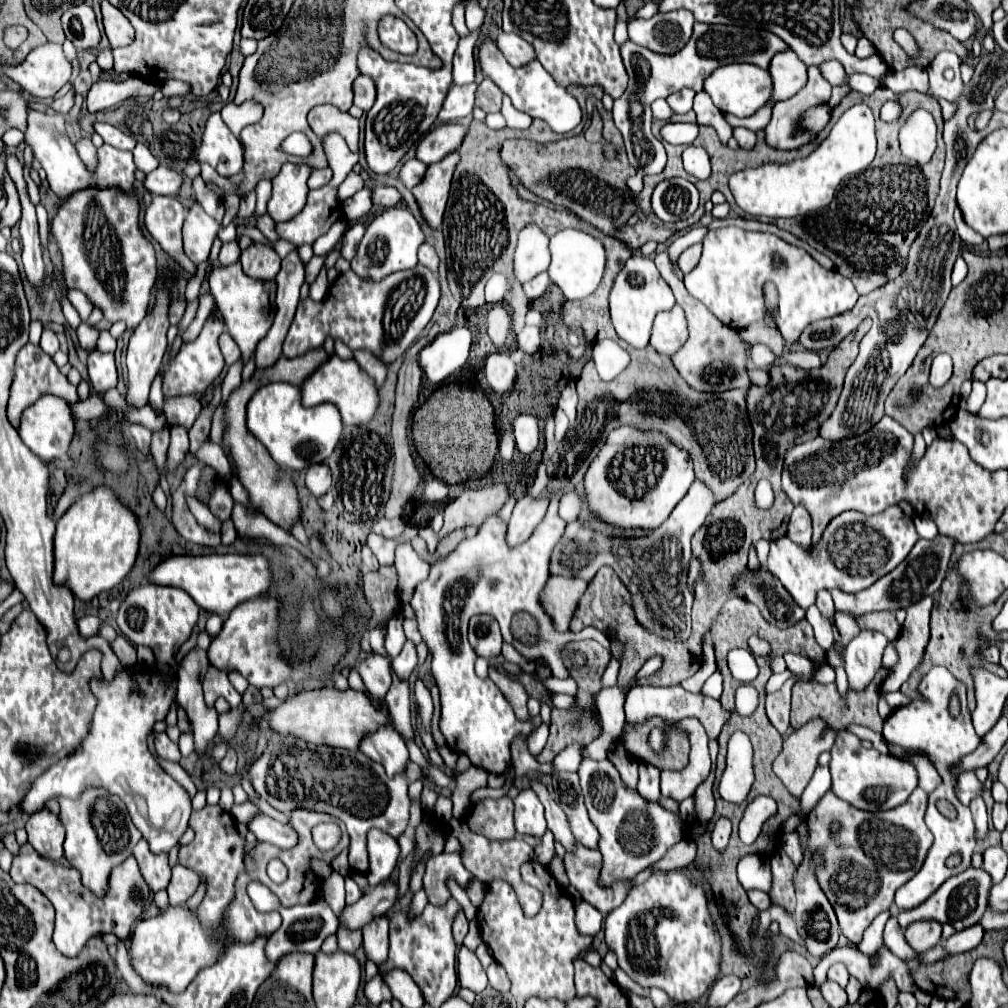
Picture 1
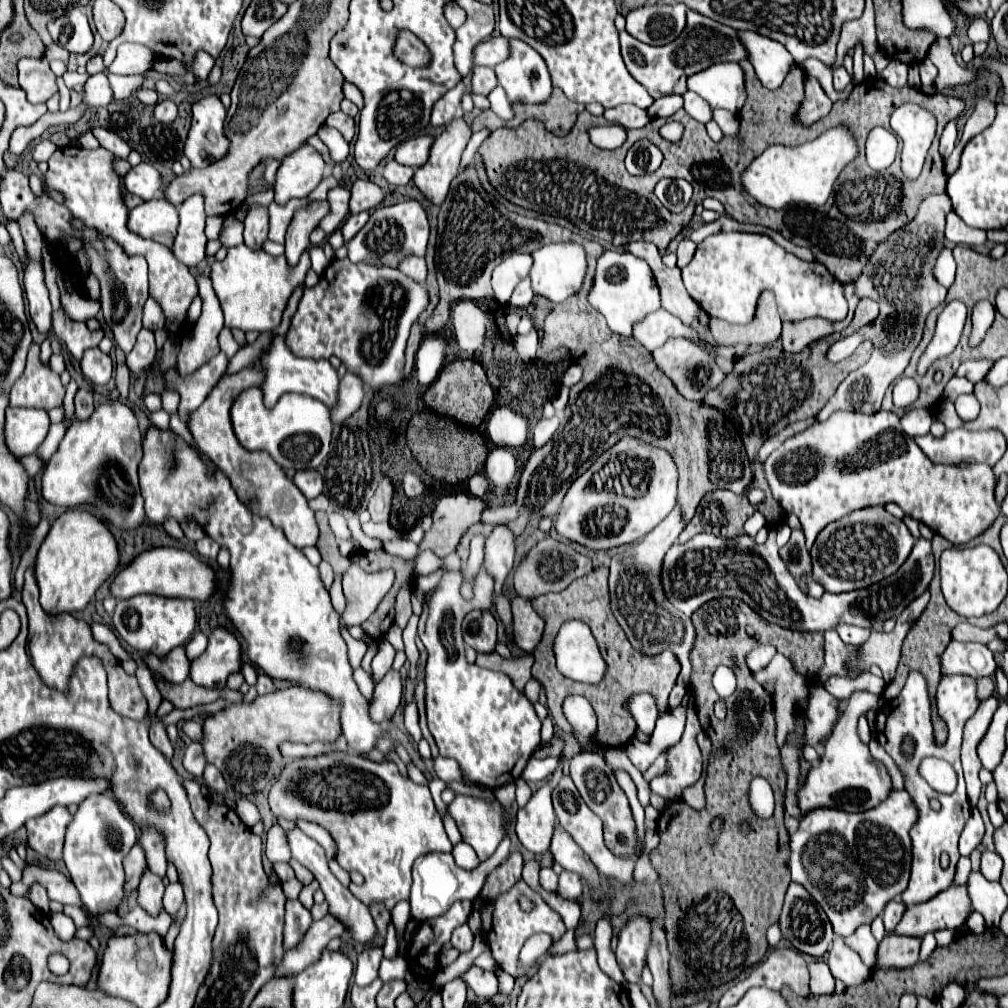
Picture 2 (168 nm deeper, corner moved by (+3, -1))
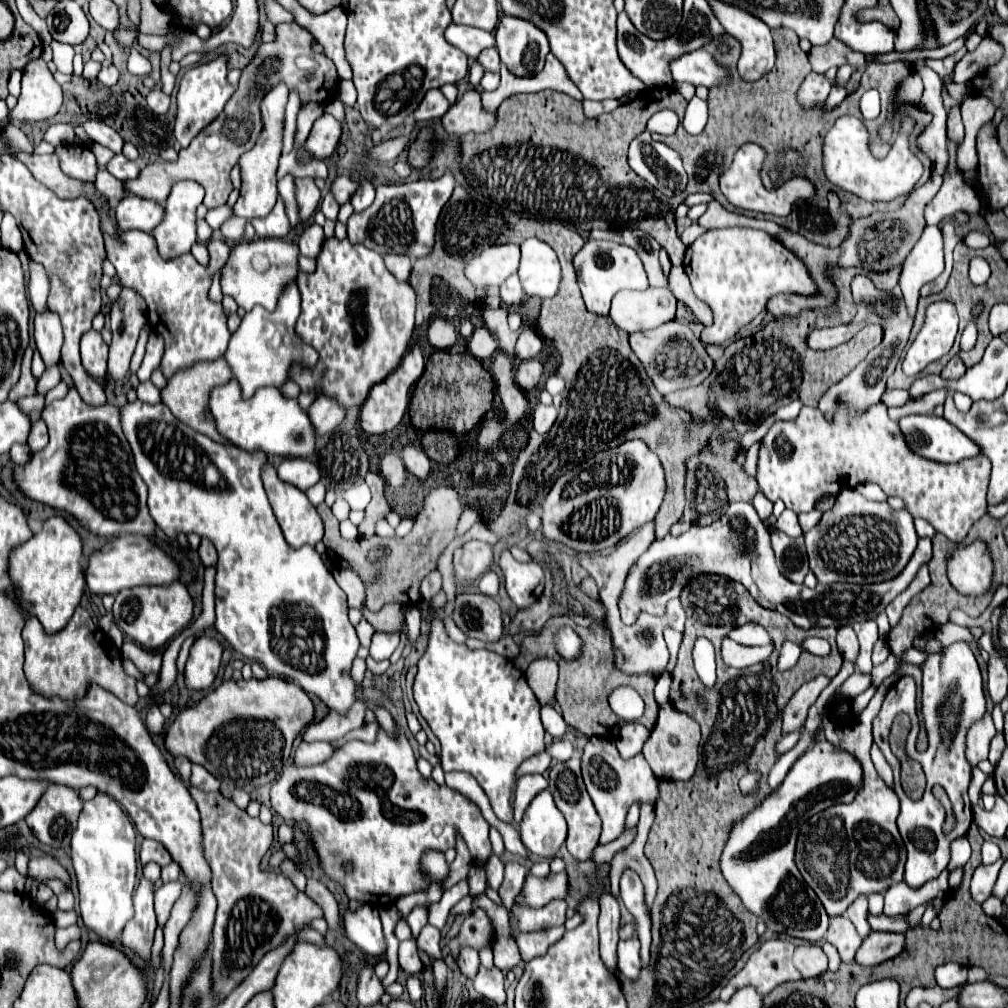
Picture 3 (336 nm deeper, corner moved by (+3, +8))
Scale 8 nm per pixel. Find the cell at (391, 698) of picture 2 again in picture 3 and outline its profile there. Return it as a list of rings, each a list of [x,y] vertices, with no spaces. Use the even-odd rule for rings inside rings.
[[[358,699],[352,705],[352,711],[348,711],[348,715],[334,715],[328,713],[320,723],[312,723],[310,727],[306,727],[302,739],[312,743],[312,741],[336,741],[342,739],[348,731],[358,729],[364,725],[364,713],[366,713],[368,705],[366,699]]]

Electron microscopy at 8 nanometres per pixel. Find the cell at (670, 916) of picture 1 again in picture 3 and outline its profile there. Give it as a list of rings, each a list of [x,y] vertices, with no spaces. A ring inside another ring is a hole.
[[[638,937],[626,939],[618,943],[618,971],[628,979],[636,979],[640,975],[640,957],[638,957]]]

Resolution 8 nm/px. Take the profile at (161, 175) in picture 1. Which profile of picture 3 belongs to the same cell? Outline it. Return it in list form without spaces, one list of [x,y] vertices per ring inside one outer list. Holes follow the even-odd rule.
[[[122,153],[116,155],[116,157],[108,163],[106,169],[108,169],[116,179],[120,179],[120,181],[130,181],[130,179],[136,179],[136,177],[140,175],[140,165],[138,165],[138,161],[126,159]]]

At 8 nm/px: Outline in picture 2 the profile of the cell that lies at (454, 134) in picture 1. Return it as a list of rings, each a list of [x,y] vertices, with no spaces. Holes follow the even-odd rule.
[[[430,136],[410,138],[410,140],[406,140],[404,144],[400,144],[400,146],[396,148],[394,160],[396,160],[398,164],[418,168],[418,166],[422,166],[422,164],[428,160],[428,152],[430,152],[432,142],[434,142],[434,138],[430,138]]]

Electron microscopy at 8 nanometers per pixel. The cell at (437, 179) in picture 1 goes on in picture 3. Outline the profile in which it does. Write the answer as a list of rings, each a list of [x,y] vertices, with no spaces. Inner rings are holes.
[[[466,91],[442,117],[444,131],[454,139],[460,139],[470,131],[484,133],[492,129],[492,125],[494,125],[494,115],[482,109],[478,91]]]

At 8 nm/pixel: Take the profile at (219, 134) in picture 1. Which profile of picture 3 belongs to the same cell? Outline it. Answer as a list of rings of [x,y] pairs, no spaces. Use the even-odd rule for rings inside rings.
[[[218,57],[182,75],[178,85],[178,115],[176,115],[176,127],[174,127],[174,135],[182,147],[188,147],[190,141],[202,131],[202,127],[222,113],[226,101],[234,93],[234,87],[226,81],[226,73],[228,73],[226,57]]]

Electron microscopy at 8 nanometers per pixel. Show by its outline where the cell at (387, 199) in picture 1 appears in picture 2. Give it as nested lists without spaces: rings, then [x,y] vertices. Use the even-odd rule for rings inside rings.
[[[356,180],[350,186],[350,214],[358,214],[362,210],[372,210],[380,206],[384,194],[380,186],[370,180]]]

